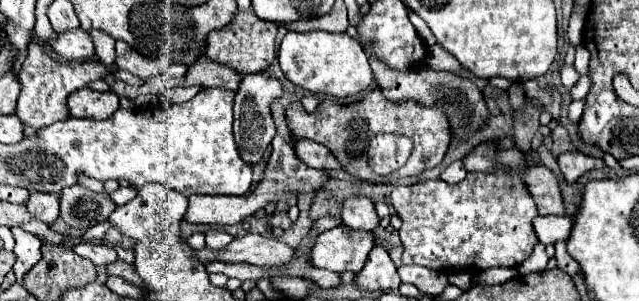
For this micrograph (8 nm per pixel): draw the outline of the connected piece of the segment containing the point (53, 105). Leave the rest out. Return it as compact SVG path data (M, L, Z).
M31 43L29 45L29 55L21 65L21 73L17 75L21 85L23 85L21 95L17 99L17 115L19 115L19 119L25 125L33 127L33 129L41 129L41 127L47 127L47 125L51 125L55 121L67 119L69 111L67 111L65 101L67 101L69 93L87 87L89 81L103 79L105 73L109 73L109 69L103 67L101 63L83 63L83 65L55 63L53 59L49 59L43 53L43 49L39 45Z

